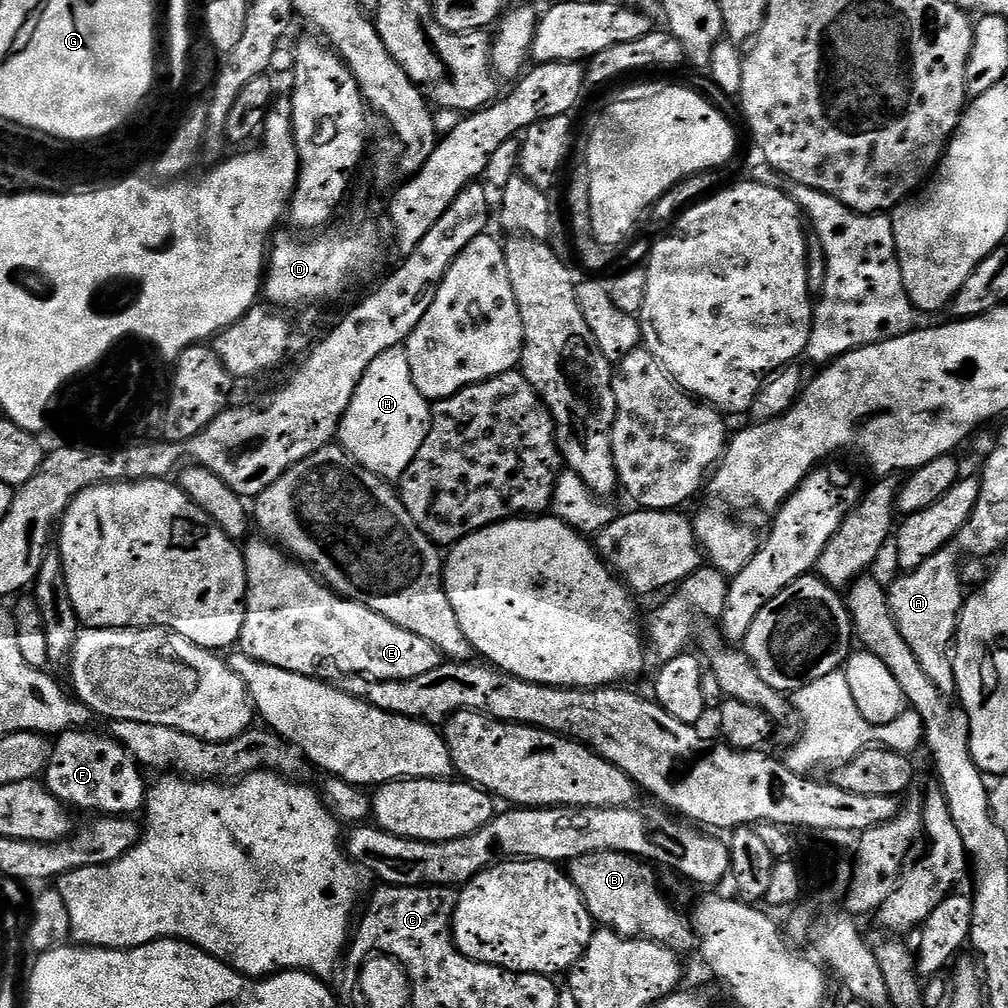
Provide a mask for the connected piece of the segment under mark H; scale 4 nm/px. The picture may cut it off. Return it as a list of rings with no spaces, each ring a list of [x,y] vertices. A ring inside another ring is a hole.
[[[401,346],[378,354],[370,362],[370,370],[358,382],[358,390],[354,390],[354,398],[340,423],[338,443],[361,468],[385,482],[396,482],[406,466],[414,462],[414,454],[422,450],[431,425],[432,404],[414,386],[408,350]]]

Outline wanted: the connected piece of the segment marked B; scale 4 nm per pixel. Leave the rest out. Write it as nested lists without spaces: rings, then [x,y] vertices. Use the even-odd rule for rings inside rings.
[[[595,852],[570,862],[574,886],[578,886],[597,925],[610,928],[625,938],[643,937],[655,944],[666,944],[680,954],[691,948],[693,951],[697,943],[694,925],[687,915],[672,908],[655,870],[651,863],[638,856],[627,856],[625,852]]]

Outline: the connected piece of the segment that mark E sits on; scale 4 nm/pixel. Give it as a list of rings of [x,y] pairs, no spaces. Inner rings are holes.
[[[263,538],[255,539],[249,539],[242,548],[248,583],[248,594],[244,597],[244,621],[238,641],[243,655],[303,676],[315,677],[323,668],[329,668],[340,676],[367,676],[369,680],[418,678],[418,674],[430,674],[430,670],[442,663],[440,651],[430,646],[426,638],[418,638],[418,634],[410,634],[410,630],[394,626],[394,622],[382,618],[382,614],[356,600],[345,600],[275,544]]]

